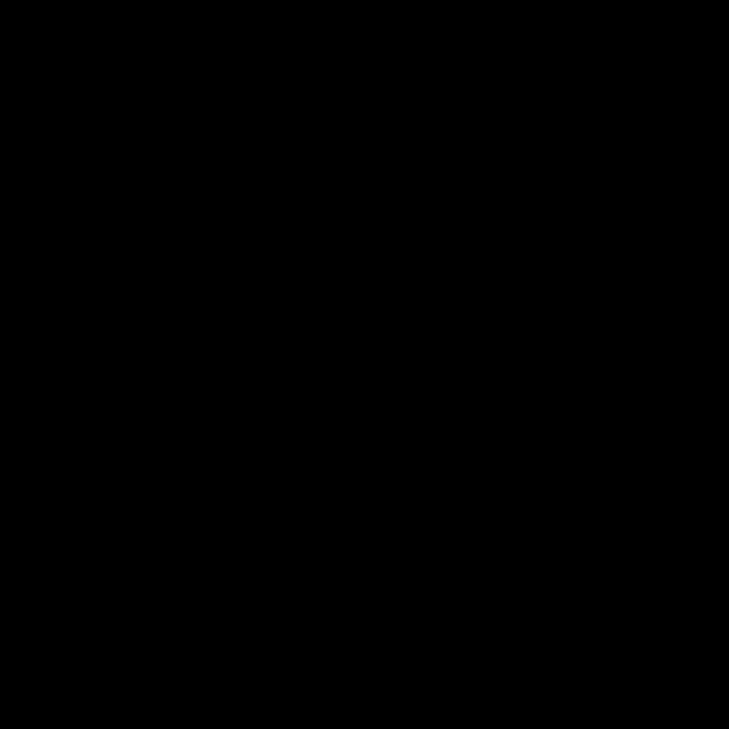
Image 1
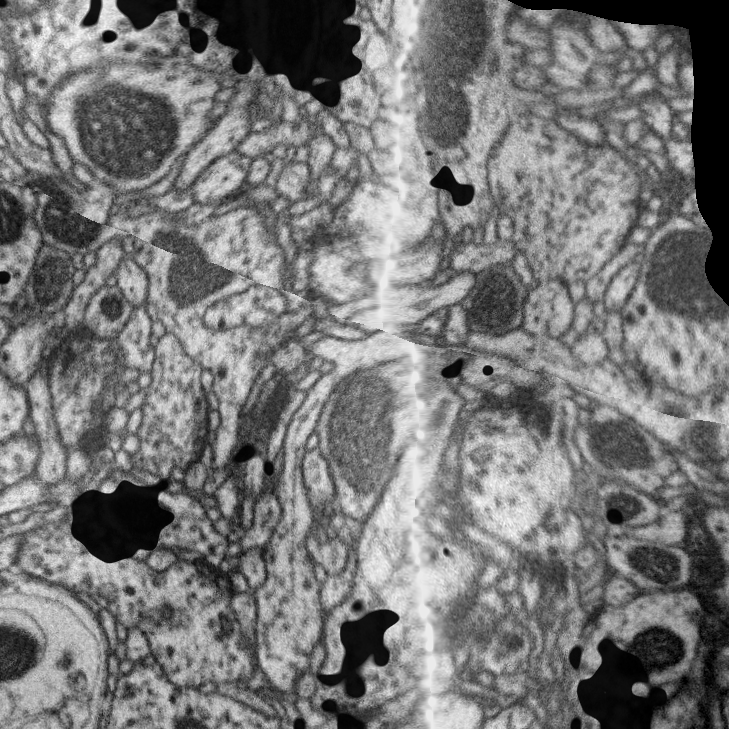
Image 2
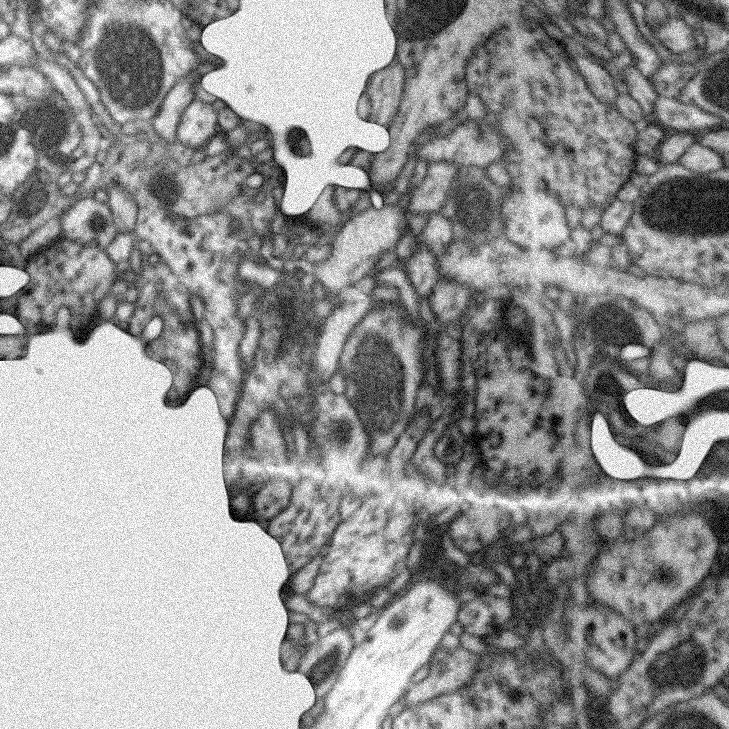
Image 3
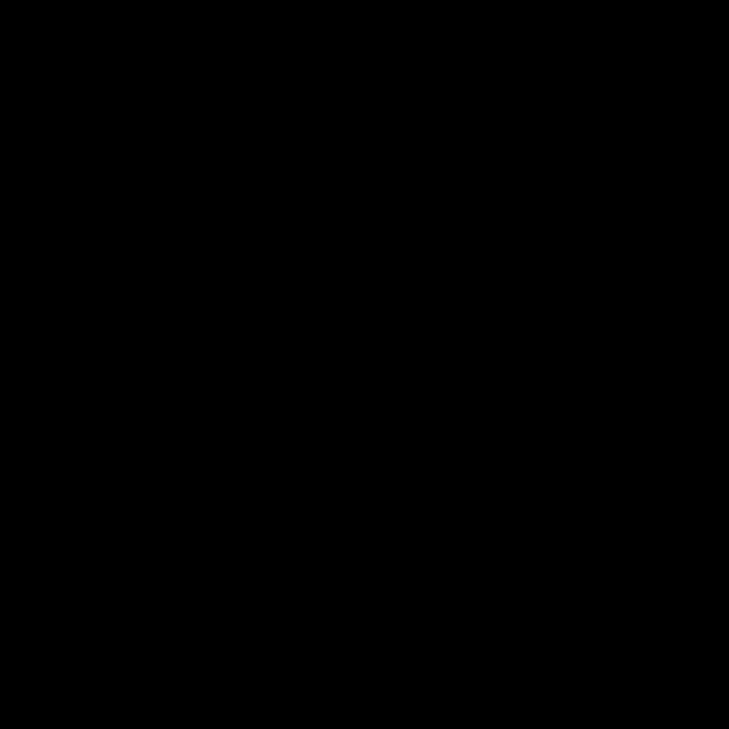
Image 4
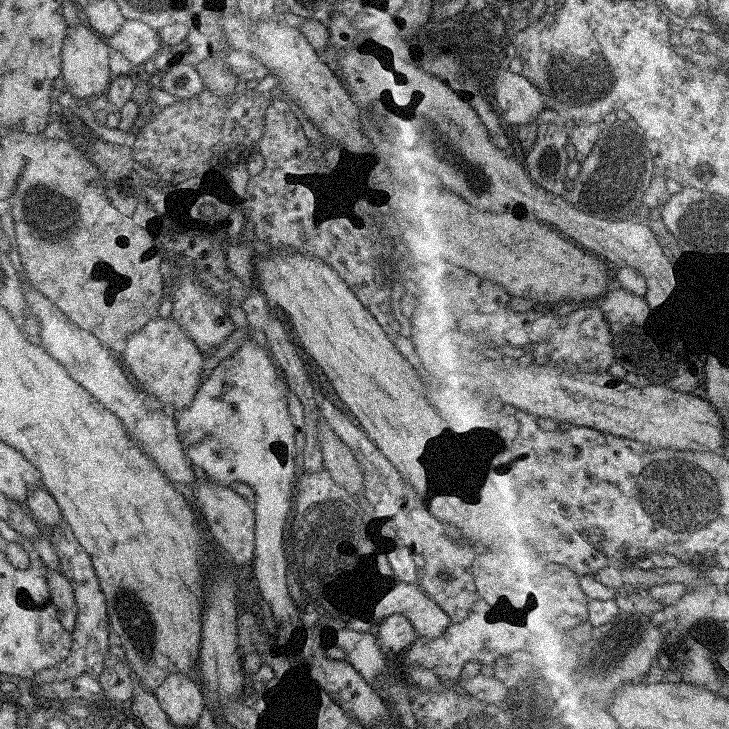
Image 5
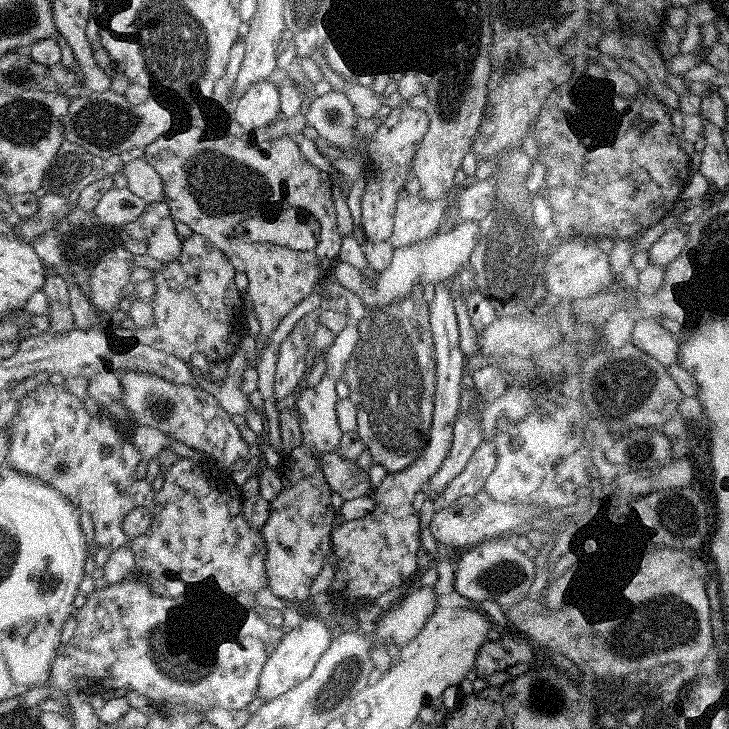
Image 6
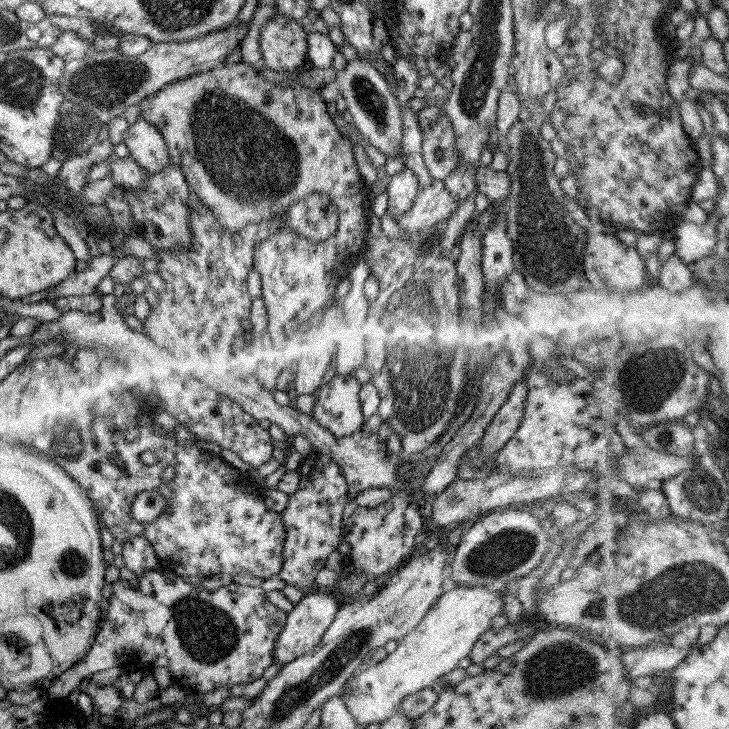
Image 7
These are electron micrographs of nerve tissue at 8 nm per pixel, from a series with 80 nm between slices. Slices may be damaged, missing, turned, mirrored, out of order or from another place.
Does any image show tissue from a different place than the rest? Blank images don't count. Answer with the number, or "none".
5

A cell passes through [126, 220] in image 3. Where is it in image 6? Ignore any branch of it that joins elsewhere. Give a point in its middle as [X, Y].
[143, 182]

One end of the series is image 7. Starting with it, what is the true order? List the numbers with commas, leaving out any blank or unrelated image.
7, 6, 2, 3

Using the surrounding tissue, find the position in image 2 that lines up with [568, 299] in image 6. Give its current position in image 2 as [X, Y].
[540, 335]

